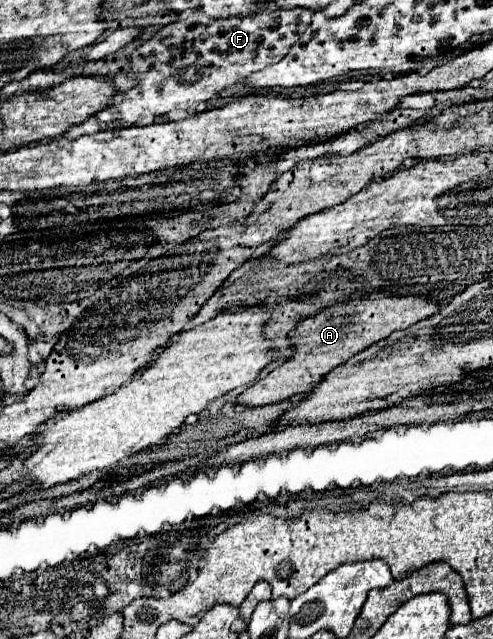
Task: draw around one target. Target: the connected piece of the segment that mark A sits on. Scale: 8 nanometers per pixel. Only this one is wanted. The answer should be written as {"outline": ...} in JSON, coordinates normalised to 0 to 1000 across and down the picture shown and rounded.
{"outline":[[[834,462],[736,465],[736,468],[716,468],[716,471],[655,484],[639,496],[615,499],[606,512],[594,518],[594,534],[602,534],[602,543],[594,543],[598,556],[582,568],[550,581],[533,596],[501,609],[481,631],[501,637],[529,637],[529,634],[590,624],[598,618],[627,615],[659,587],[667,587],[680,574],[700,571],[728,549],[744,546],[748,540],[773,531],[785,531],[797,518],[826,515],[838,505],[882,493],[886,487],[890,487],[890,474],[882,468],[834,465]]]}

